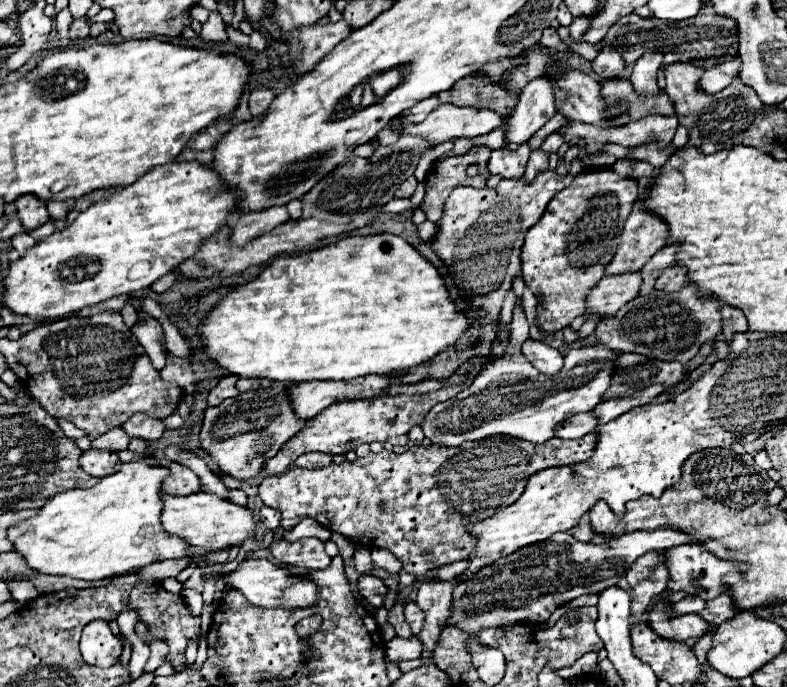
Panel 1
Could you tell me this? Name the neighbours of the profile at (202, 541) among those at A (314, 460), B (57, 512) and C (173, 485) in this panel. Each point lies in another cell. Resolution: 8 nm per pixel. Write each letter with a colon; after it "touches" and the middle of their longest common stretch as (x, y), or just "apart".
A: apart
B: touches (169, 531)
C: touches (182, 494)

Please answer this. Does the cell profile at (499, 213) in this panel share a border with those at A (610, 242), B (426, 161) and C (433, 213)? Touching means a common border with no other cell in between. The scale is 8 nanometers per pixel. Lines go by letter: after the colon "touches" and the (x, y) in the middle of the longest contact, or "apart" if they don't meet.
A: touches (540, 218)
B: apart
C: touches (450, 194)

